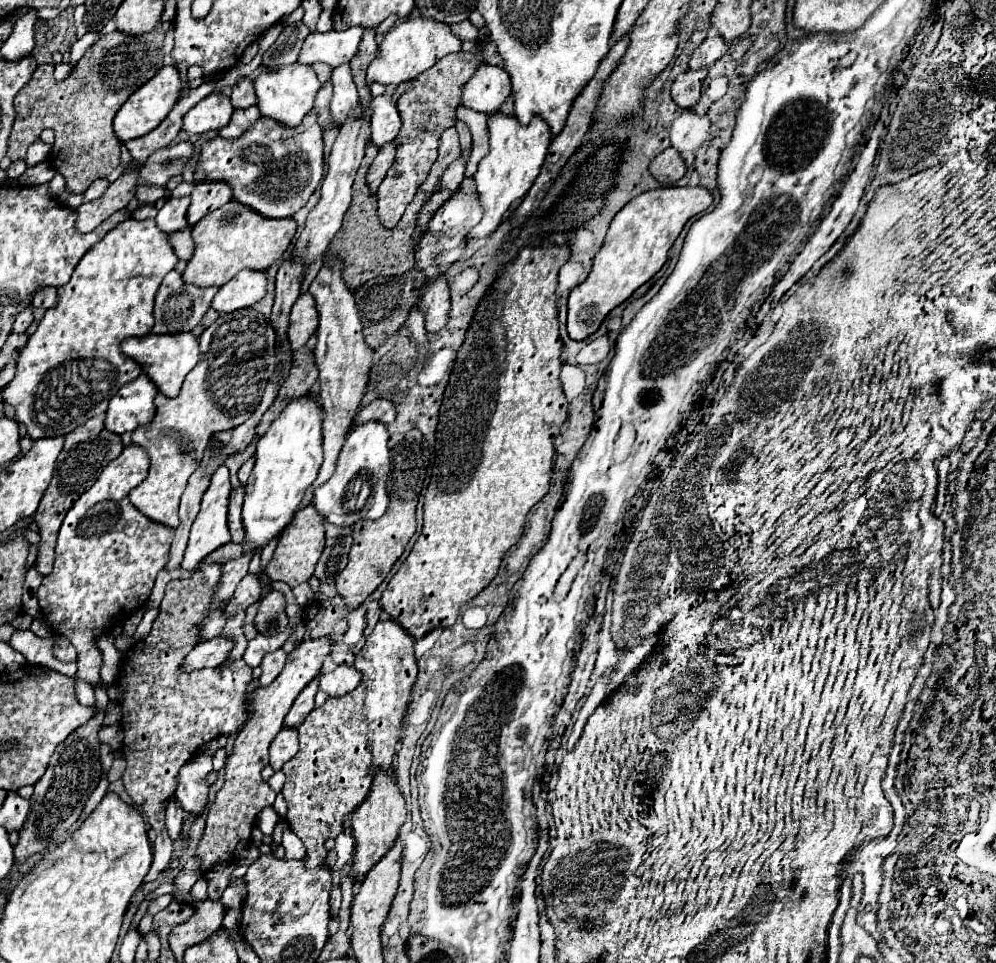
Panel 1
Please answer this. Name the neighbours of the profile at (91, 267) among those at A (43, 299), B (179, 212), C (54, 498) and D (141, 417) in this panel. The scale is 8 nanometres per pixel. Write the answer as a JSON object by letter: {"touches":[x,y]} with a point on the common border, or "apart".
{"A":{"touches":[56,300]},"B":{"touches":[160,229]},"C":{"touches":[84,423]},"D":{"touches":[118,390]}}

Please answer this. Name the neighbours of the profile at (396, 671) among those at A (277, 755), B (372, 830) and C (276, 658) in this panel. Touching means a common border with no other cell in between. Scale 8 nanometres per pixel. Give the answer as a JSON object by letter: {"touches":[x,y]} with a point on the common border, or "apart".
{"A":{"touches":[296,752]},"B":{"touches":[371,788]},"C":"apart"}

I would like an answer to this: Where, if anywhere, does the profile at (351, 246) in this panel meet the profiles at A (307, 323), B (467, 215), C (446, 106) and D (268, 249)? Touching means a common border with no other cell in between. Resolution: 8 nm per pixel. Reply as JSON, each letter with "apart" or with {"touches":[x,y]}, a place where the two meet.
{"A":"apart","B":{"touches":[413,257]},"C":{"touches":[380,220]},"D":"apart"}

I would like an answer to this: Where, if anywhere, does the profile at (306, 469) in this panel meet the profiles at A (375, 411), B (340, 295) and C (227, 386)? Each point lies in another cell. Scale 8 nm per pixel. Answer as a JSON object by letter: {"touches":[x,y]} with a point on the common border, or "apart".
{"A":"apart","B":{"touches":[322,451]},"C":"apart"}

